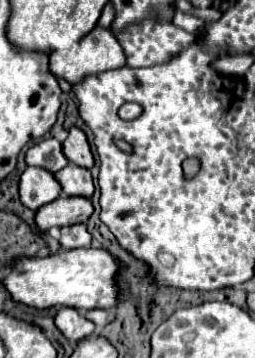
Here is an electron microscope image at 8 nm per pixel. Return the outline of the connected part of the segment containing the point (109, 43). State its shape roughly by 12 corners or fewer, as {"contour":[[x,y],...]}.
{"contour":[[108,28],[50,54],[50,72],[70,84],[126,64]]}

